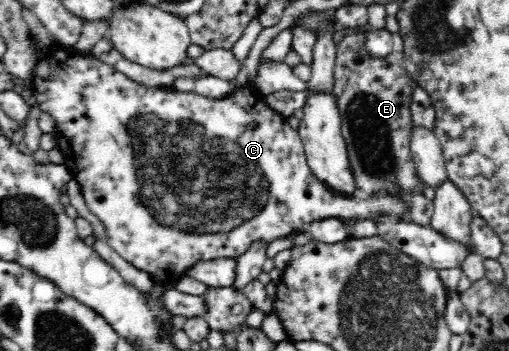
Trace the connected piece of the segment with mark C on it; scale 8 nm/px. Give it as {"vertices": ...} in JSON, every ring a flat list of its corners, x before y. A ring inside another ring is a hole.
{"vertices":[[56,44,44,56,36,58,34,77,31,79,34,97,40,109,49,113,55,121,56,145,64,152,64,165,72,172,73,179,76,179,82,187,87,207,105,227,105,239,107,244,122,256,127,262,146,273,150,274,156,284,173,284,185,275,186,270,195,263,204,260,218,259,220,257,231,257,237,259,242,253,248,251,248,247,261,239,268,244,280,237,290,237,307,225,327,218,340,218,345,222,362,220,374,220,379,216,390,216,392,219,405,217,409,206,402,198,394,198,382,193,382,196,371,195,369,199,359,199,352,195,334,192,330,186,314,177,306,161,306,152,302,143,299,131,294,130,283,115,278,114,266,104,264,95,254,86,254,82,244,85,221,98,204,97,195,93,178,91,170,87,145,87,136,81,119,73,99,58,90,57,73,46,62,47]]}

